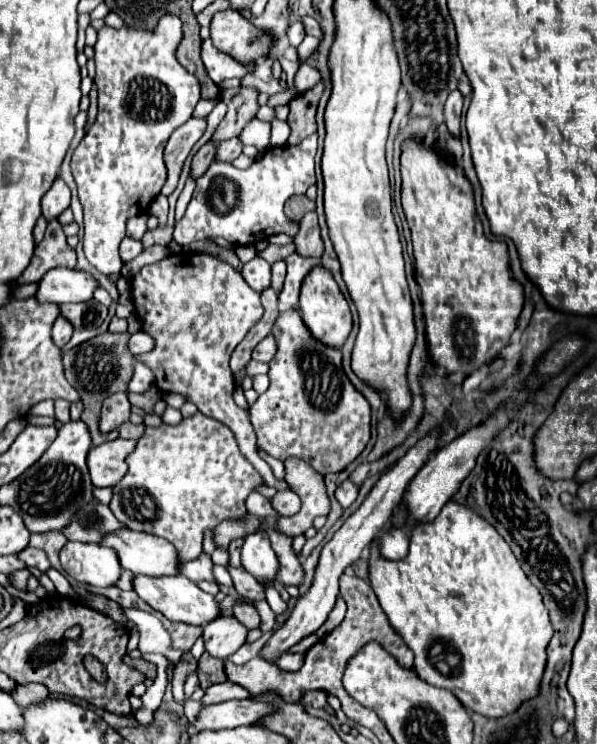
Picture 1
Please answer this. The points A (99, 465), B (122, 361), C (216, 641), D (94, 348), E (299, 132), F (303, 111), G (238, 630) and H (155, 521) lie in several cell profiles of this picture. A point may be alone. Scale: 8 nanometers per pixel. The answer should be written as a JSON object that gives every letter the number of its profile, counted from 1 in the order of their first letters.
{"A":1,"B":2,"C":3,"D":2,"E":4,"F":4,"G":3,"H":5}

